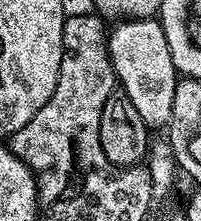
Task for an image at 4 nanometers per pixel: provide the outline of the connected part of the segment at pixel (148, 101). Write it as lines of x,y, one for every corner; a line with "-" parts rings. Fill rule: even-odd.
159,19
125,20
117,23
109,31
108,49
119,87
130,98
130,102
134,102
138,114
142,114
142,122
146,122
149,129
163,129
170,122
174,110
178,73
174,58
170,58
170,46

